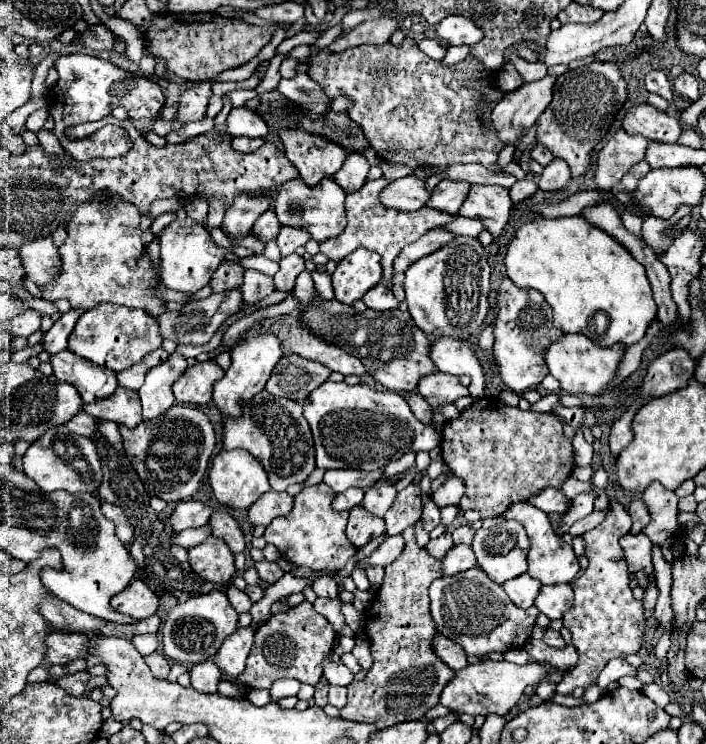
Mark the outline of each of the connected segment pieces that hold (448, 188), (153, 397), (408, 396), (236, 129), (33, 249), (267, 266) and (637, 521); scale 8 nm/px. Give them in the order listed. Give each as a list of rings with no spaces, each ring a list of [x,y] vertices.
[[[441,181],[435,189],[433,195],[429,199],[429,207],[433,209],[441,209],[447,213],[457,213],[459,207],[463,205],[467,193],[471,189],[471,183],[463,183],[463,181]]]
[[[173,353],[165,363],[153,367],[147,373],[145,383],[139,389],[139,397],[143,401],[143,419],[159,417],[175,403],[171,385],[185,373],[185,369],[187,369],[185,357]]]
[[[411,391],[411,393],[405,393],[405,401],[409,403],[409,407],[411,407],[411,411],[413,411],[413,415],[421,421],[421,423],[425,423],[425,425],[429,425],[429,421],[431,421],[431,417],[433,417],[433,409],[429,407],[429,403],[419,395],[419,393],[415,393],[415,391]]]
[[[237,107],[227,117],[231,137],[265,137],[269,133],[265,121],[253,111],[245,107]]]
[[[51,237],[27,241],[19,247],[19,257],[27,271],[27,277],[33,279],[39,287],[55,281],[61,273],[61,259]]]
[[[253,255],[252,257],[241,258],[240,265],[245,269],[256,269],[271,276],[274,276],[279,270],[279,264],[277,262],[268,260],[262,255]]]
[[[641,499],[631,501],[631,505],[629,505],[629,515],[631,515],[631,519],[633,519],[633,529],[631,529],[633,535],[641,533],[641,531],[645,529],[645,525],[651,521],[649,509],[647,509],[647,505],[645,505]]]

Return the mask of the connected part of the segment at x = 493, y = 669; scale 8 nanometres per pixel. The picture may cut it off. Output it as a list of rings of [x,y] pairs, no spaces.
[[[481,661],[477,665],[467,665],[465,669],[461,669],[453,681],[449,681],[449,685],[443,689],[441,693],[441,705],[445,705],[449,711],[455,713],[467,713],[467,715],[501,715],[505,717],[509,713],[509,709],[519,701],[519,697],[523,695],[523,689],[527,685],[537,685],[541,683],[541,679],[551,679],[555,683],[559,683],[563,677],[563,671],[553,671],[541,663],[527,663],[527,665],[515,665],[515,663],[507,663],[507,661]]]

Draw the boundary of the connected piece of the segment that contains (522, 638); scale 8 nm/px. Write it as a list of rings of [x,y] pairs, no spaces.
[[[469,569],[453,577],[433,581],[429,587],[431,615],[441,635],[459,643],[467,655],[487,655],[489,651],[505,653],[523,647],[535,627],[539,609],[519,609],[509,601],[507,593],[491,581],[481,569]]]

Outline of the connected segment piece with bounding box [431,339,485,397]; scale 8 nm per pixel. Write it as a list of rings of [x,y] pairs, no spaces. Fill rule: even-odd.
[[[437,339],[431,345],[431,359],[439,371],[449,375],[469,375],[475,385],[473,397],[483,397],[485,377],[477,351],[471,343],[459,339]]]

